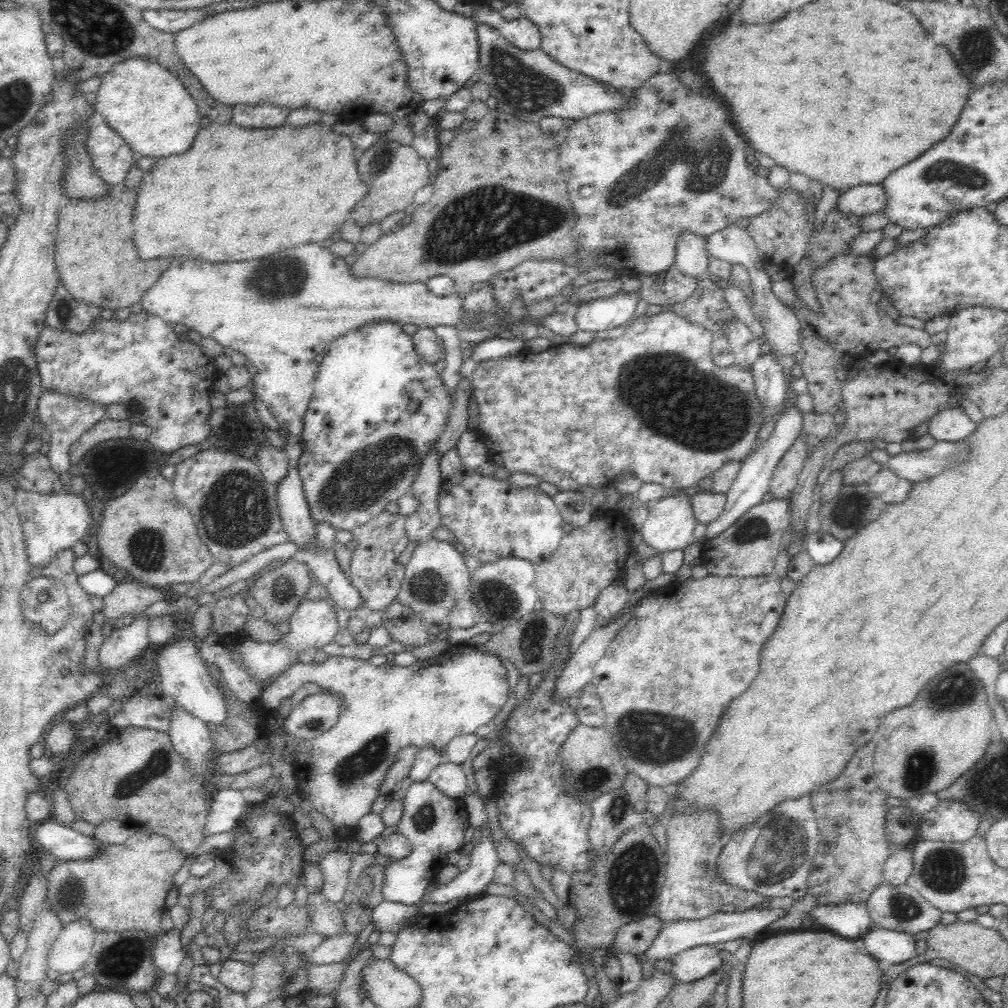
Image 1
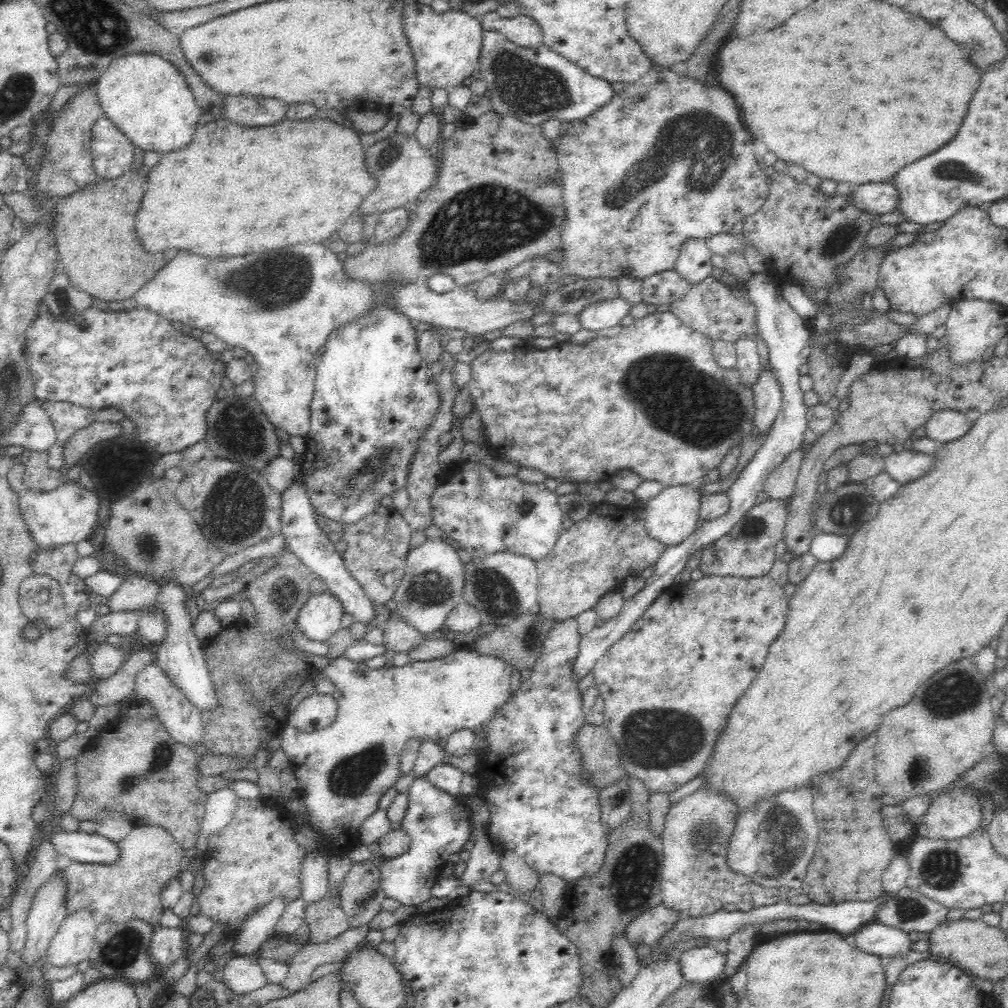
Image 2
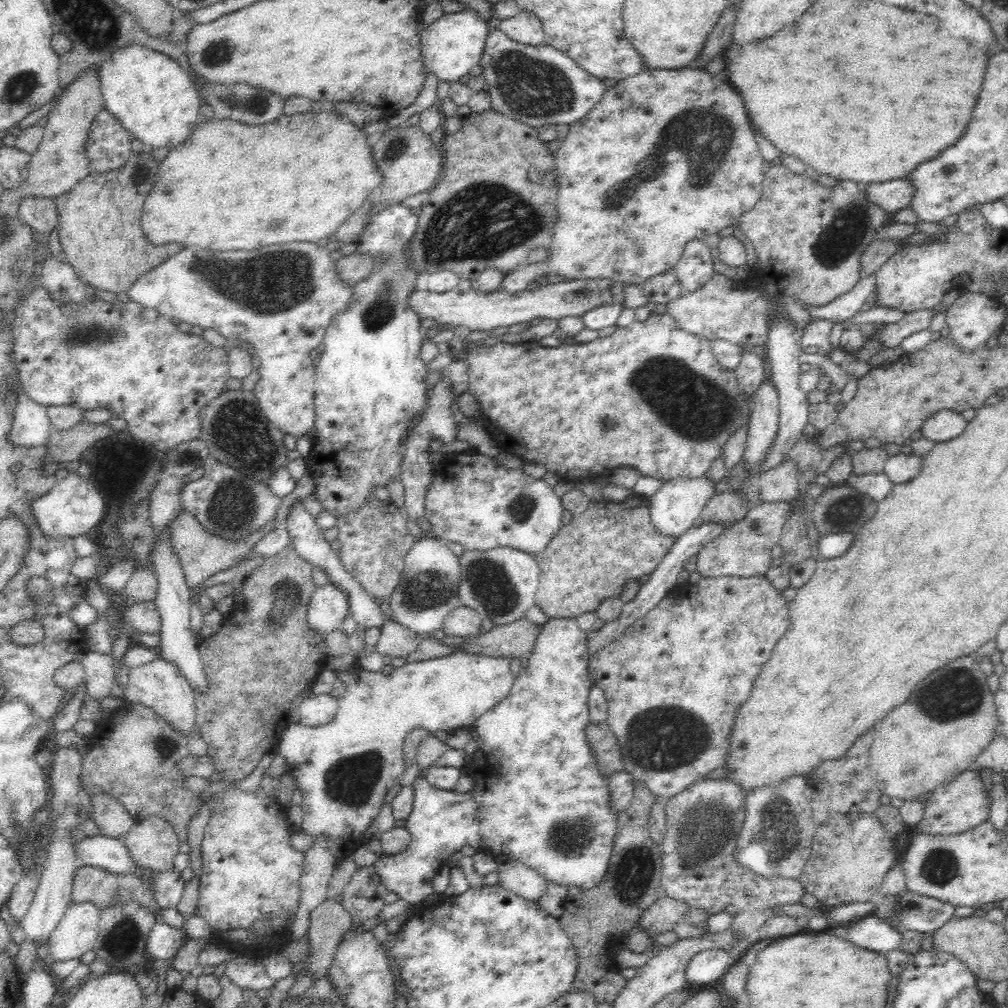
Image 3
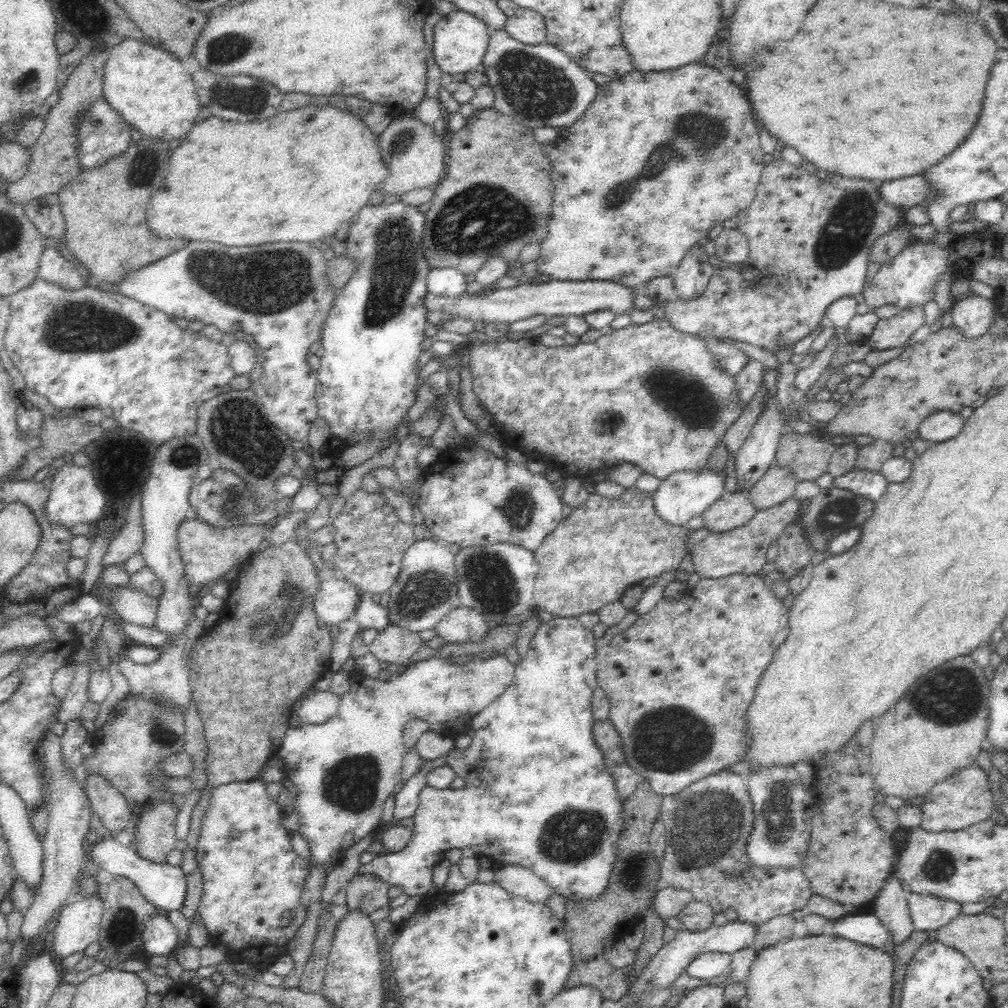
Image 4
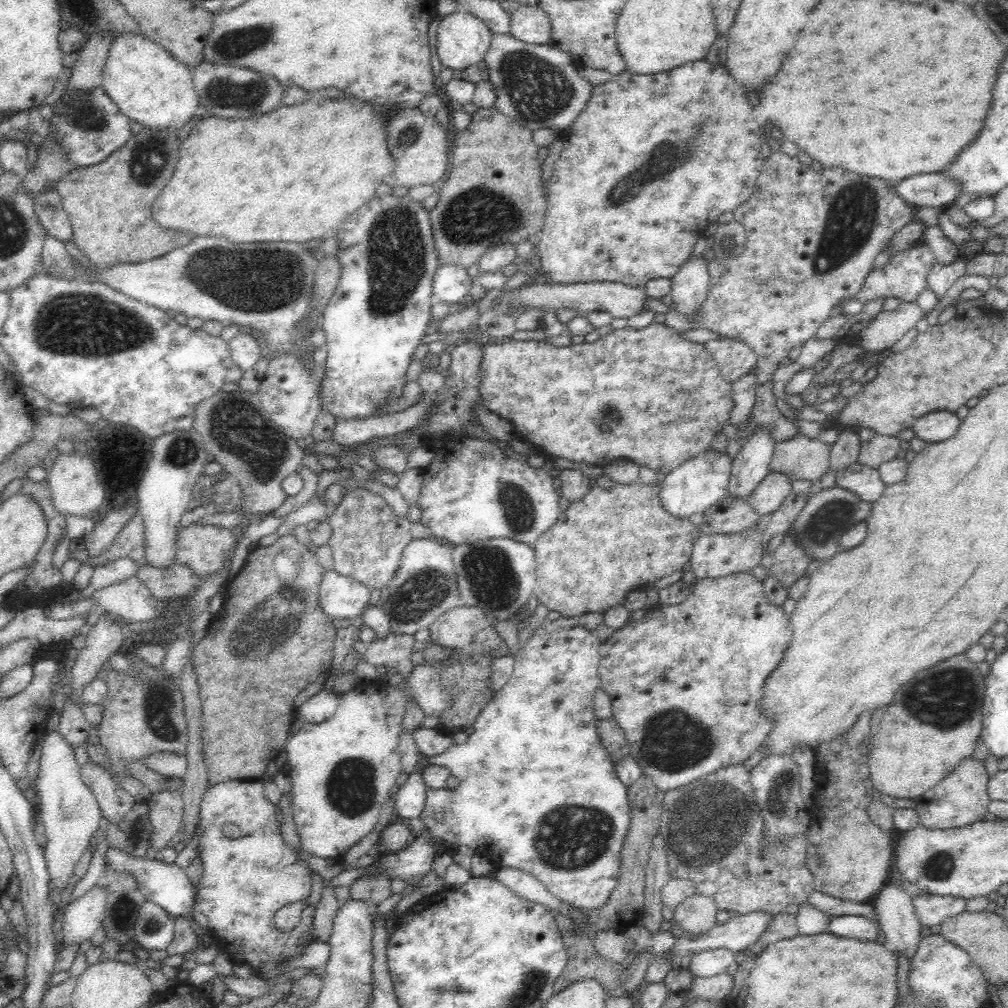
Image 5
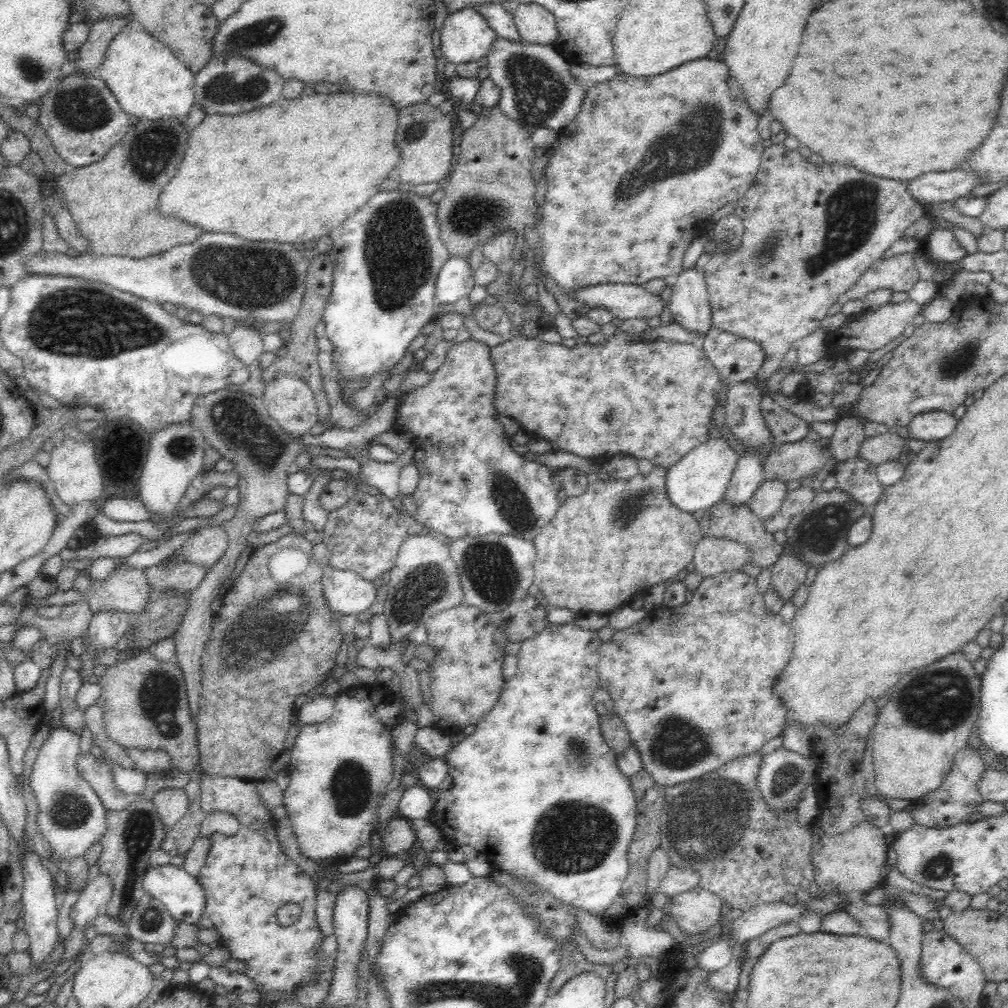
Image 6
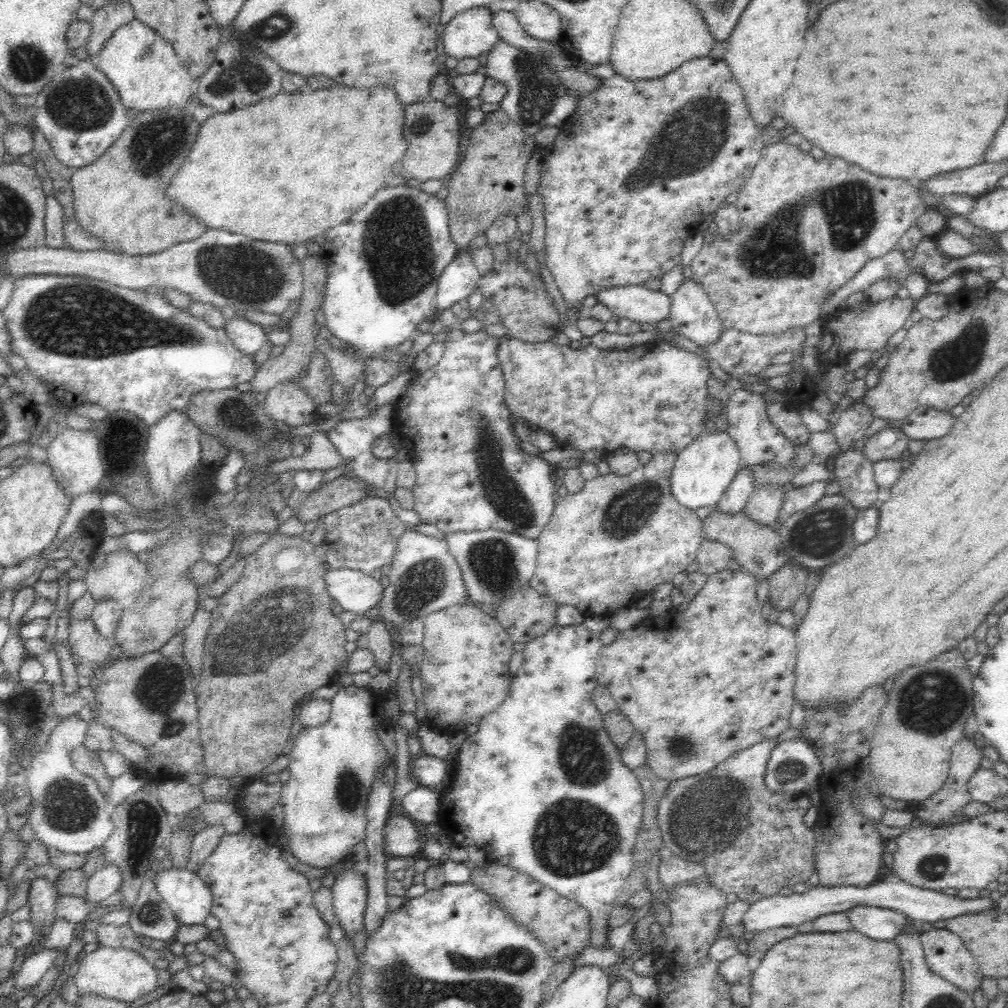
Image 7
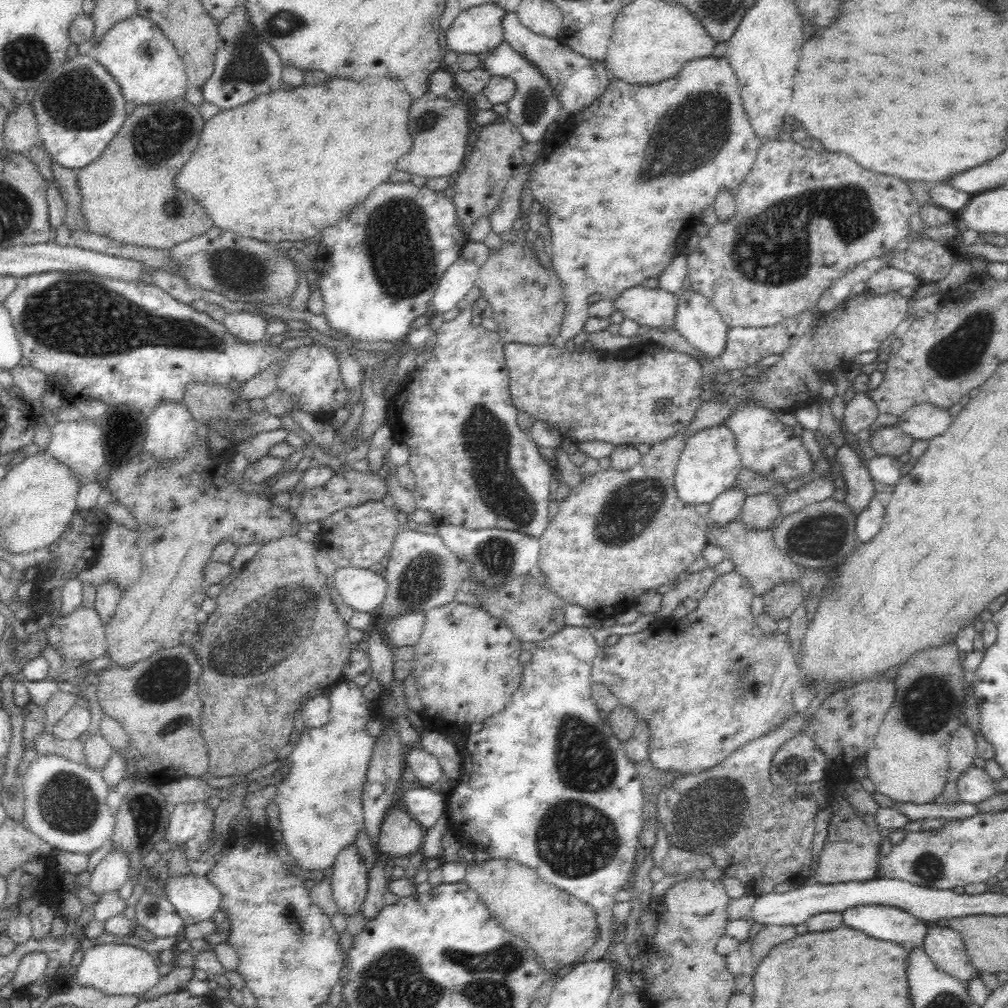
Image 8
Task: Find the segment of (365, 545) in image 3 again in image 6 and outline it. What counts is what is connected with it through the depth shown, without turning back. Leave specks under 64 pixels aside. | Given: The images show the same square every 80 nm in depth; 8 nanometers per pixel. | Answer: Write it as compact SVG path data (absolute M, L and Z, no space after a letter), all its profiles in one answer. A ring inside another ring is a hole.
M358 488L357 494L348 499L344 506L328 513L323 542L330 550L330 566L355 572L372 583L376 579L386 580L402 543L410 536L410 522L385 495L372 496L367 489Z

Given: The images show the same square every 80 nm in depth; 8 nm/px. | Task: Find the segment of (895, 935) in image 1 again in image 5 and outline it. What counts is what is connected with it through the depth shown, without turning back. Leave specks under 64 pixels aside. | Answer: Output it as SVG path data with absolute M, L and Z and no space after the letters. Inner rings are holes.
M837 916L830 919L829 932L842 936L842 938L852 938L854 940L881 942L879 934L882 933L879 923L867 916Z

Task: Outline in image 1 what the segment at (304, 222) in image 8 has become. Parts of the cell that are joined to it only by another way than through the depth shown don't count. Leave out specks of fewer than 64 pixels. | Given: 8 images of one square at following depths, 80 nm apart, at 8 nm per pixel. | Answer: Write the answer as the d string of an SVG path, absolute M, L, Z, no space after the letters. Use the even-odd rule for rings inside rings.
M211 122L208 127L197 130L198 134L194 139L194 144L190 146L190 150L186 154L157 158L149 170L143 172L137 187L132 216L133 242L139 258L152 260L152 258L162 258L164 254L170 254L170 256L200 258L206 262L236 262L236 260L248 260L248 258L262 258L272 252L282 252L286 248L321 244L330 239L337 230L340 230L356 207L356 203L366 196L368 186L362 182L360 175L358 175L354 143L350 141L348 135L336 134L332 131L332 127L321 126L319 123L303 127L284 124L276 128L258 128L258 130L250 130L250 128L234 126L234 124L234 122Z

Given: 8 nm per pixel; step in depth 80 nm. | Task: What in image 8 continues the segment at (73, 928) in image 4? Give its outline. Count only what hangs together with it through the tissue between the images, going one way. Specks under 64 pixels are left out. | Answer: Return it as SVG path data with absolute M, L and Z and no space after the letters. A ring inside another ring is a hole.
M111 851L91 872L88 885L96 896L117 891L128 880L128 857L124 851Z

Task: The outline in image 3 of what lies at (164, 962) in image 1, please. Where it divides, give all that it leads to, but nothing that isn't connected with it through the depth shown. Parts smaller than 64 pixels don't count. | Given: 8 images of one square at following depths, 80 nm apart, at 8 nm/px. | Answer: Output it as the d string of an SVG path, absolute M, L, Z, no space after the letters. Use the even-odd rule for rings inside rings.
M158 919L149 932L146 952L151 960L170 962L185 943L186 935L182 928L176 928Z

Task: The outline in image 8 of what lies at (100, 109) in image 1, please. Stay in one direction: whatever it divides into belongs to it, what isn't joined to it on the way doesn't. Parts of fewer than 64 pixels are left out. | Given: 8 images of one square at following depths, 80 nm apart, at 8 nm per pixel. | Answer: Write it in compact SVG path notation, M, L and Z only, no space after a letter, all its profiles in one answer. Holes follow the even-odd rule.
M134 14L117 22L97 47L97 61L116 79L125 103L156 104L184 99L190 86L176 47L148 18Z

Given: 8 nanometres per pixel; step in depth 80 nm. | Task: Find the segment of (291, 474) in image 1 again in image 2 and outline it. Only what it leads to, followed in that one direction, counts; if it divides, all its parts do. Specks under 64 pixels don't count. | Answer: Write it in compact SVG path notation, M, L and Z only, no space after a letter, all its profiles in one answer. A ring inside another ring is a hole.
M294 478L292 480L292 484L282 492L280 500L280 524L284 543L289 545L289 550L310 569L312 576L316 576L316 578L325 582L327 590L340 601L340 606L346 613L350 613L355 620L368 624L374 618L375 606L366 596L364 589L348 572L340 553L334 547L334 542L328 536L323 536L322 529L315 519L316 515L310 498L300 479Z

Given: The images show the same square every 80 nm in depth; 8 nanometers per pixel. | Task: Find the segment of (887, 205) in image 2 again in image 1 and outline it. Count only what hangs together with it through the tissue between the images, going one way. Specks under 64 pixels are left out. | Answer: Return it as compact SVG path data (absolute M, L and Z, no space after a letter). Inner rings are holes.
M858 185L850 187L835 202L834 208L840 211L840 215L864 217L875 212L882 211L886 205L884 189L882 185Z

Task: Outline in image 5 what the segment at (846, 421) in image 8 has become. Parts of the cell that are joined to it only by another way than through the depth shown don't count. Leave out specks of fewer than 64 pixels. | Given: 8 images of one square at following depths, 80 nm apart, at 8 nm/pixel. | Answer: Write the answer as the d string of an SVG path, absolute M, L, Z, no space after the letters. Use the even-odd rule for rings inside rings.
M844 427L839 430L838 440L831 444L829 456L829 468L842 472L847 466L857 462L861 446L859 431L852 427Z

